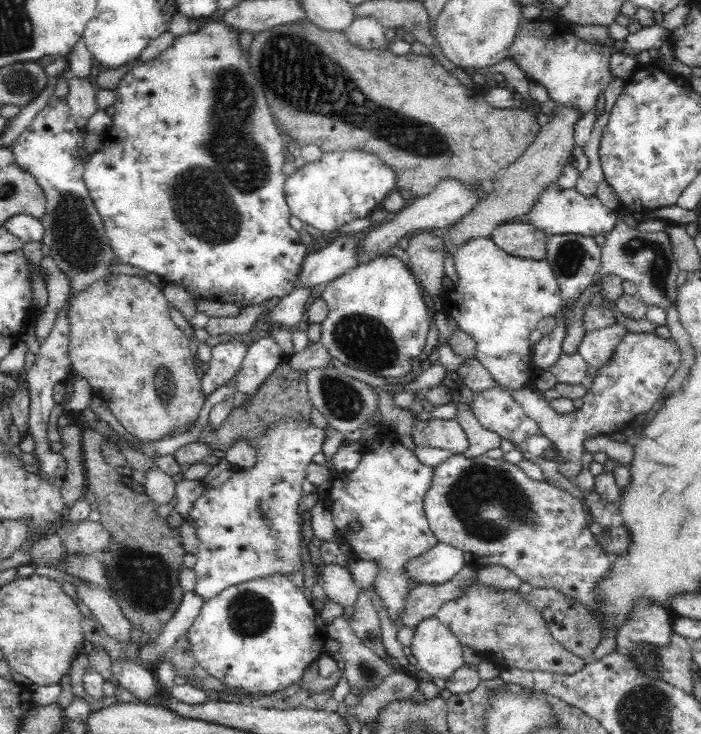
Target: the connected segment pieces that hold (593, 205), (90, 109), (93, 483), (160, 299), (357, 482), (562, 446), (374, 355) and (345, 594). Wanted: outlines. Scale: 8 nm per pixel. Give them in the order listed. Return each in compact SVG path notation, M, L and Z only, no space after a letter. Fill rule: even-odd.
M556 182L542 190L540 198L534 202L528 216L532 218L536 228L540 228L544 234L548 234L548 238L560 236L560 234L582 234L586 238L596 238L598 234L608 236L614 230L616 220L618 220L618 210L606 208L596 196L584 198L574 188L560 190L560 186Z
M72 78L68 80L68 108L76 120L76 126L84 130L88 118L98 112L98 104L96 104L96 88L92 86L92 82L88 78Z
M84 426L84 438L82 438L82 458L84 458L84 470L86 470L86 486L88 492L94 492L98 498L98 510L102 516L102 526L108 530L108 534L114 538L108 546L108 550L102 554L102 564L104 564L104 572L112 582L110 594L112 598L118 602L118 606L122 608L124 616L132 622L134 630L136 626L140 626L146 634L150 634L150 640L156 640L158 634L162 632L160 628L174 616L176 608L180 606L182 598L184 598L184 588L180 588L180 566L182 566L182 556L186 556L186 550L182 546L182 536L178 536L178 532L170 532L166 528L166 522L152 516L152 498L146 494L146 490L142 490L140 486L136 486L136 492L130 488L130 484L134 480L130 478L118 478L118 474L112 468L106 468L104 464L104 456L102 456L102 444L104 444L104 436L92 428L92 426Z
M112 274L108 278L102 278L102 280L96 280L92 286L88 286L84 292L80 294L74 294L70 300L68 300L68 318L70 318L70 362L72 362L72 368L78 372L78 376L86 378L88 384L92 386L92 390L96 392L96 396L102 398L102 402L106 402L106 406L112 410L114 418L120 422L120 426L132 434L134 440L138 440L140 444L156 444L164 438L172 438L176 434L182 432L182 428L190 428L198 418L200 418L200 412L204 410L206 406L206 394L202 392L202 380L196 376L196 364L194 364L194 356L190 352L190 340L188 336L178 330L178 326L174 324L172 316L170 316L170 304L168 300L164 298L164 290L156 288L154 284L138 276L126 276L126 274Z
M394 434L374 436L372 452L362 456L360 464L352 472L344 472L334 480L332 494L324 498L326 508L338 530L348 536L348 542L358 560L378 560L380 572L376 576L376 586L392 618L400 610L404 612L406 598L416 582L404 570L412 558L418 558L438 544L430 530L428 518L424 514L424 496L432 486L434 472L420 466L414 452L400 446L400 438ZM360 522L362 530L358 534L348 534L348 524Z
M626 334L616 348L616 354L598 372L594 386L588 388L582 410L560 416L548 406L548 400L542 398L542 392L512 390L510 394L524 408L528 418L536 420L540 432L558 448L562 458L558 462L560 476L574 480L576 476L586 476L582 466L584 440L598 434L618 434L630 428L638 414L652 410L654 402L666 394L666 386L678 370L680 348L676 346L676 340L662 340L658 334Z
M394 254L370 258L368 262L358 264L354 270L348 270L334 282L326 284L322 298L330 308L328 318L322 322L322 346L344 366L382 376L386 380L406 378L418 368L416 358L424 356L432 320L428 318L430 308L426 306L422 288L412 270L404 264L404 260L398 260L398 256Z
M328 564L328 568L322 574L322 582L324 582L326 596L332 602L342 604L344 608L354 610L354 606L358 604L360 590L358 590L358 586L356 586L350 570L344 570L338 564Z

